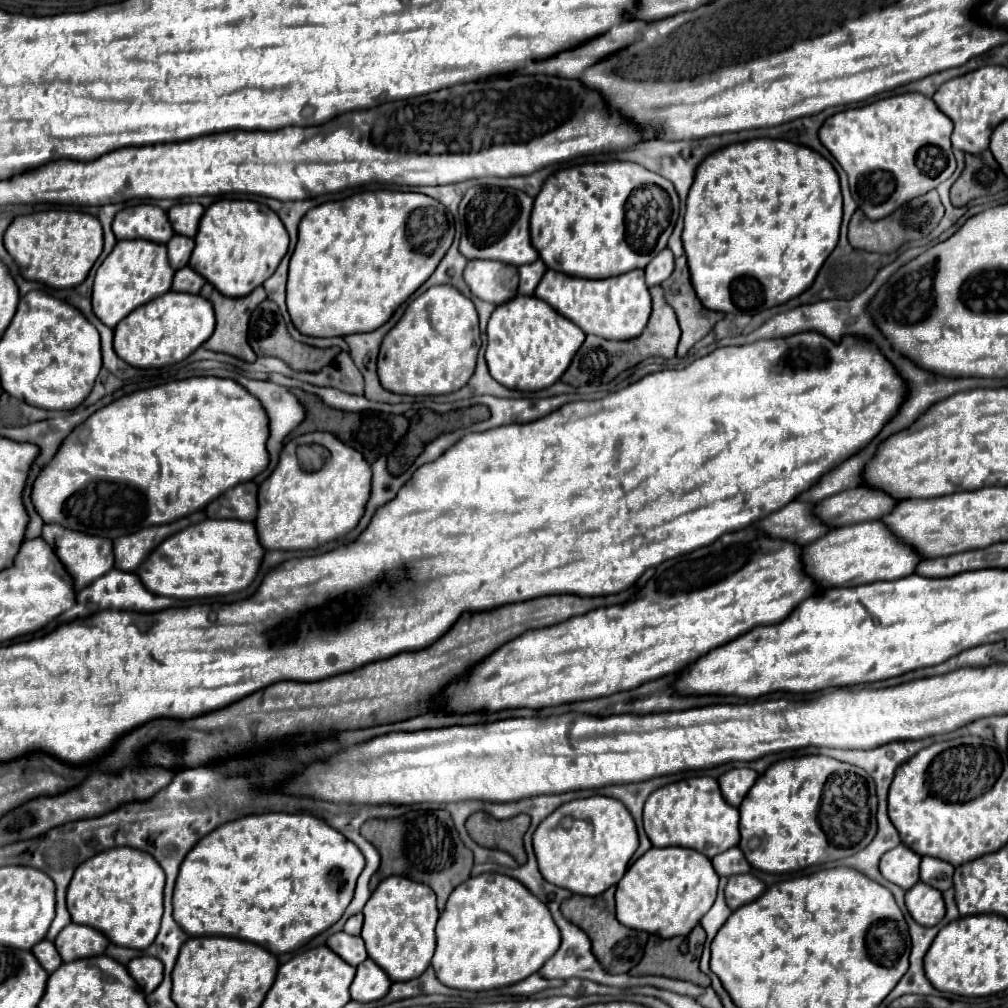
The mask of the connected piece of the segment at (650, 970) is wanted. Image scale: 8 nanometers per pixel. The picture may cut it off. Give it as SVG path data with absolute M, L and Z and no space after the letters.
M695 926L689 936L675 936L671 940L661 940L661 938L651 936L641 962L629 974L631 976L659 974L659 976L677 978L677 980L689 980L689 982L693 982L697 986L709 986L709 976L705 976L699 970L699 958L701 958L703 944L705 944L705 930L701 926Z

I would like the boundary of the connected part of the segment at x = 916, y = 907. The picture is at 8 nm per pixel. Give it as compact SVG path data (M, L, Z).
M921 880L911 890L907 890L905 904L915 922L921 926L935 926L945 916L945 902L941 892Z

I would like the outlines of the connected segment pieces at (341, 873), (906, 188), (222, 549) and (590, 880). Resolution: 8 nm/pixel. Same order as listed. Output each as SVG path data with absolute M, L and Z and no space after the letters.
M261 814L261 816L239 818L239 820L219 826L215 832L207 834L207 838L201 838L195 844L195 850L191 850L191 854L187 854L187 858L183 860L183 866L179 868L175 892L173 892L173 918L175 918L175 922L179 922L179 926L183 926L183 930L187 930L187 936L239 938L239 940L255 942L255 944L263 946L265 950L271 950L271 954L275 954L275 956L285 954L285 952L295 952L299 948L303 948L311 938L325 932L329 926L333 926L343 916L345 908L349 906L349 900L353 898L355 880L361 874L363 866L365 866L365 858L359 852L359 848L353 842L349 842L347 838L343 838L343 834L339 834L337 830L331 830L331 826L327 826L321 818L315 818L311 814Z
M899 94L829 116L819 140L849 176L851 196L869 220L881 220L955 172L949 136L953 122L923 94Z
M203 520L199 524L187 526L185 530L173 534L165 542L161 542L147 562L139 566L135 572L145 588L159 596L171 596L178 600L195 600L195 598L213 598L213 596L227 596L245 590L257 576L261 562L265 556L265 548L259 542L257 528L253 522L239 522L239 520Z
M607 796L579 798L559 806L533 834L533 848L543 878L581 896L597 896L617 884L637 846L637 830L629 810Z

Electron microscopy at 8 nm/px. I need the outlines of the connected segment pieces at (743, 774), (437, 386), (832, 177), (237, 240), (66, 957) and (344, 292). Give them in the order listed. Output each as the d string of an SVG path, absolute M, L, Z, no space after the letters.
M737 768L737 770L729 770L719 778L719 786L721 786L721 794L723 798L731 804L731 806L739 806L741 800L745 798L745 794L749 792L749 788L753 786L753 782L757 780L757 772L749 770L749 768Z
M433 286L407 306L401 320L383 338L377 362L379 380L387 390L409 396L435 396L455 392L463 388L475 372L475 360L481 348L479 334L481 332L475 304L453 286Z
M759 138L731 144L707 156L687 198L683 246L693 288L705 308L757 314L805 292L839 240L843 200L839 176L815 150L787 140Z
M223 198L205 210L189 266L197 274L203 274L203 278L221 294L239 298L253 292L275 272L281 258L287 254L287 248L289 234L271 208L251 200Z
M69 924L65 926L59 936L55 938L55 946L63 958L63 962L73 962L79 958L91 958L101 956L107 948L109 940L95 928L81 926L81 924Z
M365 190L361 194L353 194L343 200L325 202L321 206L315 206L315 210L309 210L301 224L299 224L299 240L295 246L295 252L289 262L289 280L287 280L287 310L291 314L291 322L295 328L307 336L347 336L355 332L367 332L383 326L397 306L401 306L437 268L443 254L447 254L451 246L451 232L449 232L449 212L445 212L445 206L425 194L417 192L391 192L391 190Z

